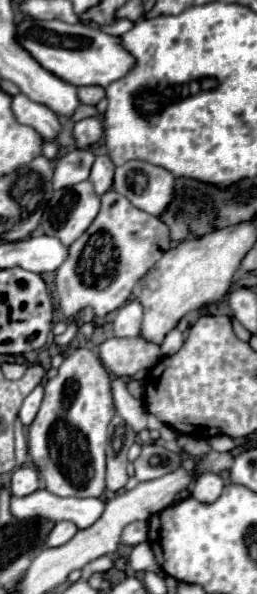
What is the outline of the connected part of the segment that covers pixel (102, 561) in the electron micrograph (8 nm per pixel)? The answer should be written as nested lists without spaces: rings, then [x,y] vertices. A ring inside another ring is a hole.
[[[103,555],[103,557],[95,559],[93,563],[89,563],[81,573],[83,573],[85,577],[91,577],[91,573],[95,573],[95,571],[107,571],[107,561],[109,561],[109,569],[111,569],[111,567],[113,567],[113,559],[111,559],[109,555]]]

